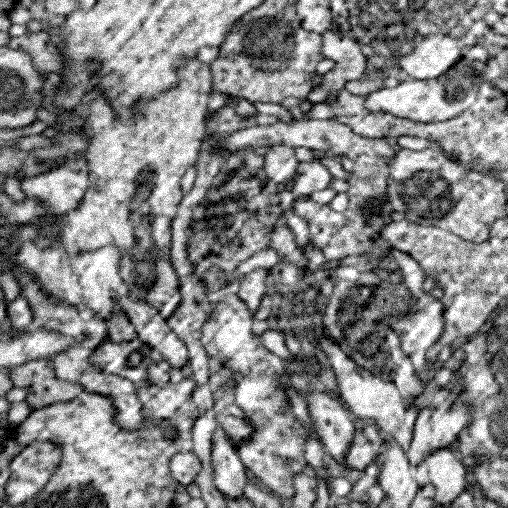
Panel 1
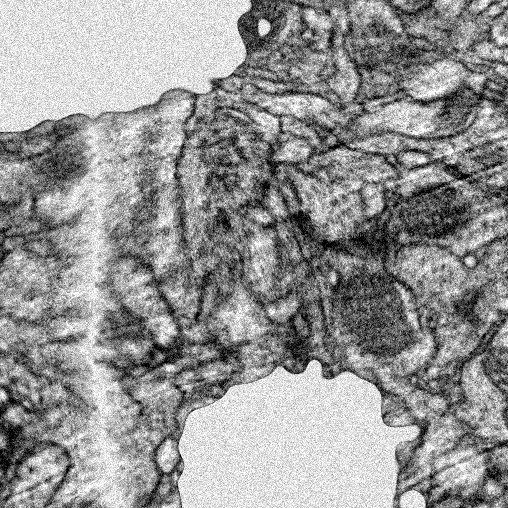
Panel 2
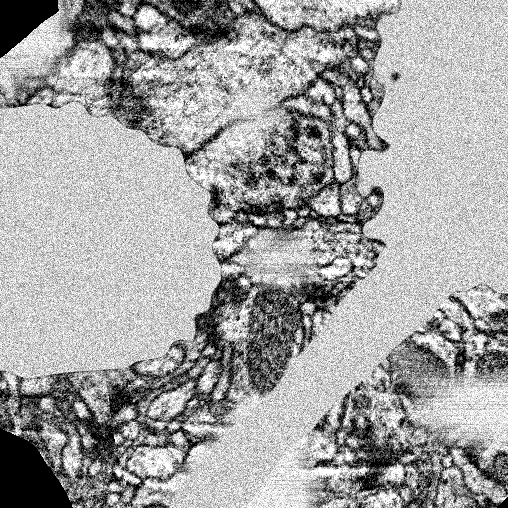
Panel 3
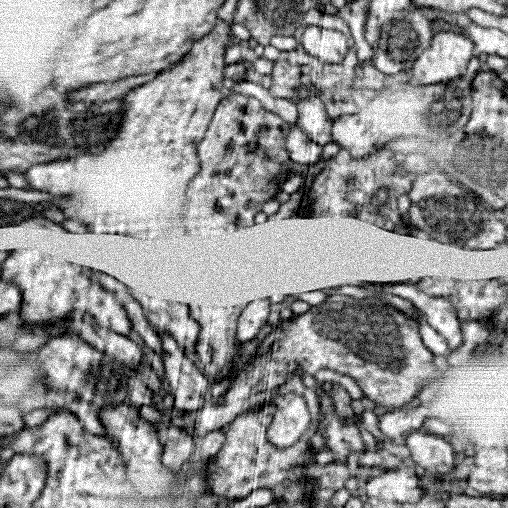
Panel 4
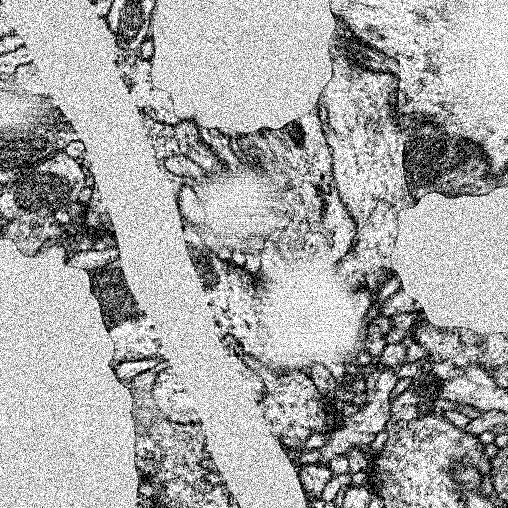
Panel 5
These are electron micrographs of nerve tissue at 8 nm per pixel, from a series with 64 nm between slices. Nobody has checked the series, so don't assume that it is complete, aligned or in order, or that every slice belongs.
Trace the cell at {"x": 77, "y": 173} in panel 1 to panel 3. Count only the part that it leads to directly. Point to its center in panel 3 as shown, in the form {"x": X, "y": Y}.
{"x": 158, "y": 36}

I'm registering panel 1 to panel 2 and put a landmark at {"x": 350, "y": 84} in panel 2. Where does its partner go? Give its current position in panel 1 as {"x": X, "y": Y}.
{"x": 356, "y": 68}

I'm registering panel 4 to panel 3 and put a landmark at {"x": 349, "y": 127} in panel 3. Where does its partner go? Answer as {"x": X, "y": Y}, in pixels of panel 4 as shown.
{"x": 268, "y": 79}

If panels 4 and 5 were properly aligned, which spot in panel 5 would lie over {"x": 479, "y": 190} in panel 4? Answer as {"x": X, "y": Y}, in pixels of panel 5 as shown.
{"x": 19, "y": 164}

